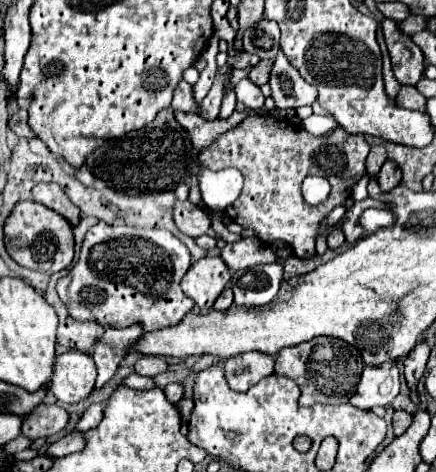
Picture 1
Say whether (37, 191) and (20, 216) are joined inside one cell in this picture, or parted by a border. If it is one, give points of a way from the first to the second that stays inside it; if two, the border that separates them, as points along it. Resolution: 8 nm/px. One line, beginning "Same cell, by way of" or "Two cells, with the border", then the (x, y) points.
Two cells, with the border (31, 199), (55, 210), (68, 220), (73, 227)

